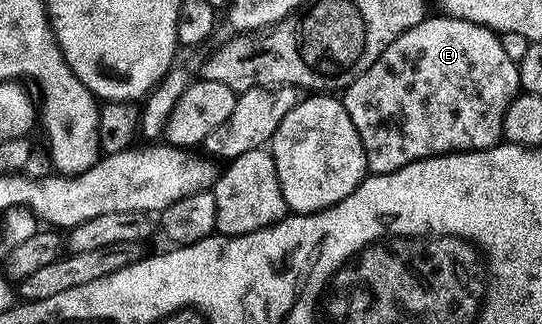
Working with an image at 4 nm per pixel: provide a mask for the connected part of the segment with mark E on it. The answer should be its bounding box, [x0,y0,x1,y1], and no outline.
[343,16,521,173]

